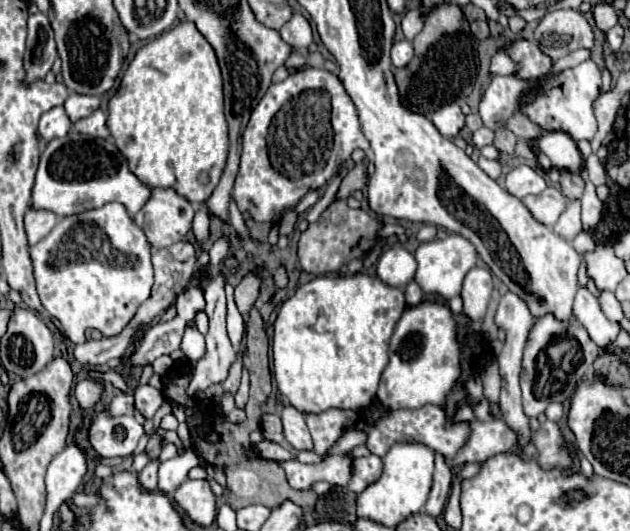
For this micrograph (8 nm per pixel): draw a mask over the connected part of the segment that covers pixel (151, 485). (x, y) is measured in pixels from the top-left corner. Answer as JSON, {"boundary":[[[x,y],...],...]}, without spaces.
{"boundary":[[[150,460],[148,464],[146,464],[146,468],[138,474],[138,478],[140,478],[140,484],[142,484],[142,488],[146,488],[148,492],[154,492],[156,490],[156,472],[158,472],[158,464],[160,464],[160,460]]]}

